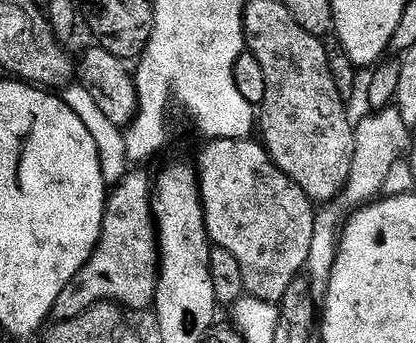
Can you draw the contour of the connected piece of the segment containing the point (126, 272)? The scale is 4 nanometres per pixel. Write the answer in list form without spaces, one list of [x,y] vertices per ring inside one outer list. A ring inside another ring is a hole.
[[[144,169],[129,172],[108,191],[97,246],[87,264],[75,272],[71,284],[59,292],[59,300],[55,300],[52,313],[56,321],[71,320],[79,316],[79,312],[87,312],[87,308],[100,302],[116,302],[126,311],[145,310],[148,306],[150,309],[156,303],[159,269],[157,227],[153,221],[151,178],[141,170]]]

